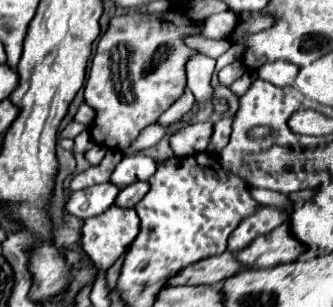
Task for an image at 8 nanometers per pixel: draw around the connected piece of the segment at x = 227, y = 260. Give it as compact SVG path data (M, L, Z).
M224 252L220 256L212 256L212 258L204 258L198 260L186 268L182 268L178 274L174 274L168 284L170 286L180 286L180 284L218 284L224 278L236 274L236 270L240 270L242 264L238 264L234 260L234 254Z

